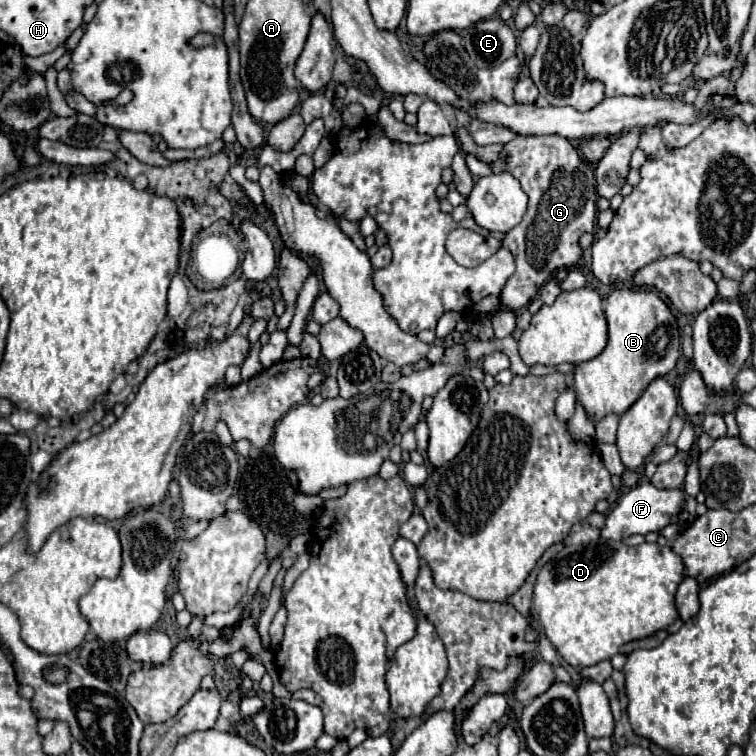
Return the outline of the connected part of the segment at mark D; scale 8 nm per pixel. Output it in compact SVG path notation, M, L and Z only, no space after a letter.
M599 542L595 546L565 546L553 560L549 560L545 566L541 566L541 570L537 574L537 582L535 582L535 592L533 592L533 610L537 612L537 618L543 626L545 636L551 640L551 644L555 646L555 650L567 664L593 666L597 662L613 658L623 644L627 644L631 640L647 638L647 636L655 634L657 630L665 630L679 616L675 610L675 590L681 580L683 580L683 562L669 546L659 546L659 544L649 544L649 542L643 542L641 546L637 546L637 550L625 546L623 542Z

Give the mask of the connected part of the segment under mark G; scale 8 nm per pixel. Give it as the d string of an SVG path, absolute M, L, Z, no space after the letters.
M515 136L503 146L491 170L511 172L529 196L527 214L503 240L503 246L515 256L517 270L501 292L501 306L521 310L559 268L569 268L583 256L579 238L585 232L593 232L597 224L595 174L577 146L561 136Z

